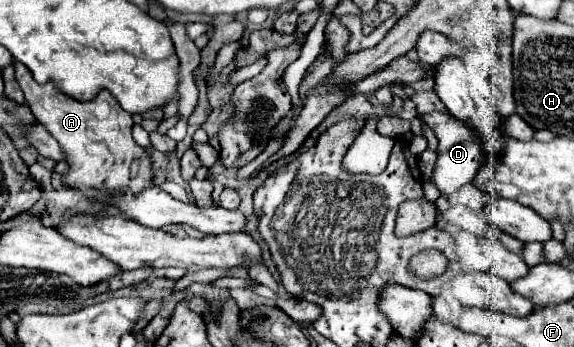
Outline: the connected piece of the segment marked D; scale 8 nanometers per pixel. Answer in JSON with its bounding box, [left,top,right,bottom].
[422,111,484,195]

